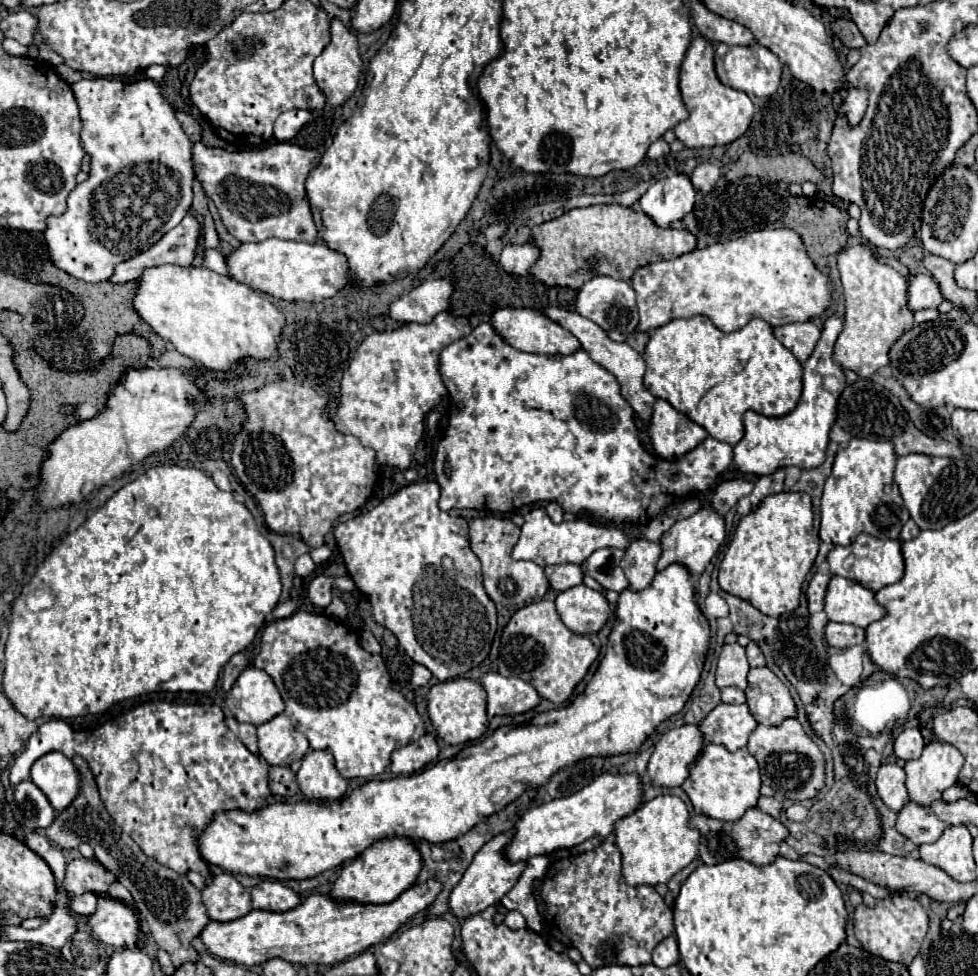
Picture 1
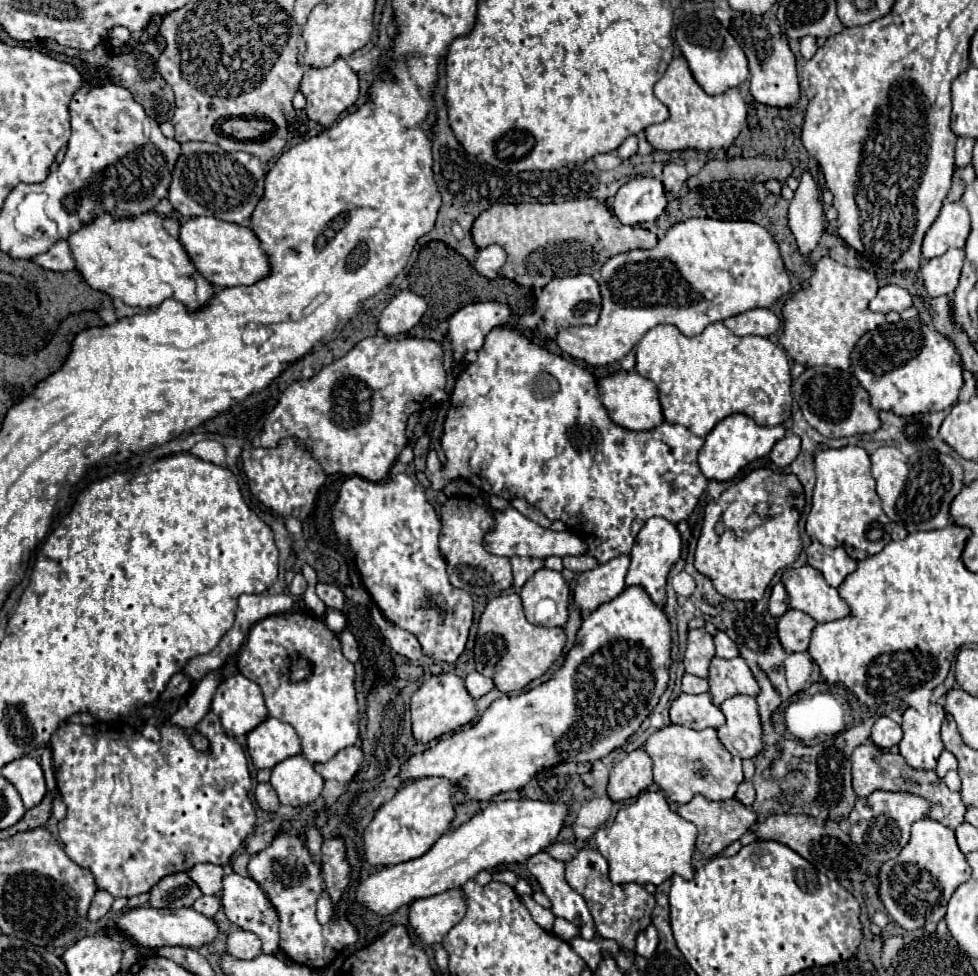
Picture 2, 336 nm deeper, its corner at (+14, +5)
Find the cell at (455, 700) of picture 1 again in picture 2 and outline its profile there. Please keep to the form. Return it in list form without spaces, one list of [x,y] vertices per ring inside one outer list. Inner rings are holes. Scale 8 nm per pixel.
[[[444,672],[438,676],[430,676],[424,684],[414,692],[410,702],[410,718],[412,718],[412,734],[418,742],[428,744],[442,734],[448,734],[460,726],[470,724],[478,716],[476,702],[464,688],[464,680],[454,672]]]

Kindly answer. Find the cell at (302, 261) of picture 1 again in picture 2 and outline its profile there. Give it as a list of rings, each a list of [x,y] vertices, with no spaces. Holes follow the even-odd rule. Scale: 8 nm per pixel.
[[[198,216],[190,218],[180,226],[180,244],[188,252],[192,264],[196,270],[214,286],[218,288],[230,288],[230,286],[248,286],[256,280],[262,280],[268,276],[268,258],[264,256],[264,250],[260,248],[256,236],[252,236],[252,230],[248,226],[238,226],[232,222]]]

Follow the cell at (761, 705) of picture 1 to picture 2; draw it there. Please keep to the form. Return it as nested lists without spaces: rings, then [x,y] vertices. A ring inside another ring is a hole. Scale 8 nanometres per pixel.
[[[714,658],[710,662],[710,674],[708,674],[708,684],[710,684],[710,696],[716,706],[720,706],[728,696],[736,694],[748,694],[756,696],[758,694],[758,684],[744,662],[744,658]]]

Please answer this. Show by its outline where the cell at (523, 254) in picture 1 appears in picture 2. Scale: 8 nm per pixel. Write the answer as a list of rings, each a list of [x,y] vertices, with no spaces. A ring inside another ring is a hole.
[[[486,246],[480,248],[476,252],[476,260],[474,260],[474,268],[484,276],[484,278],[496,278],[502,264],[506,260],[506,254],[500,246]]]

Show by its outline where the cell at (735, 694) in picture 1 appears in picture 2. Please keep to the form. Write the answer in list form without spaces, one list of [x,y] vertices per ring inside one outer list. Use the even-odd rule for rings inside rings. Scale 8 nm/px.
[[[684,674],[682,676],[682,692],[686,694],[702,694],[702,692],[708,692],[708,682],[704,678],[698,678],[698,676],[692,676],[692,674]]]

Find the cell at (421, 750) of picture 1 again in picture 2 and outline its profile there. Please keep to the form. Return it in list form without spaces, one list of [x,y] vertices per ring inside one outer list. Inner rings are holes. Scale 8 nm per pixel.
[[[348,746],[340,750],[336,756],[332,756],[328,762],[318,762],[314,764],[314,770],[328,782],[338,782],[338,784],[348,784],[352,776],[360,770],[360,748],[358,746]]]

